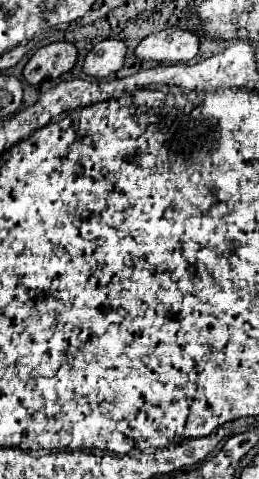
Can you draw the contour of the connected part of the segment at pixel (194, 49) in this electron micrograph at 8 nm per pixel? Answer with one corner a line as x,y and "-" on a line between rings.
166,29
144,37
134,49
134,59
156,63
186,63
198,53
198,43
198,35
190,29

